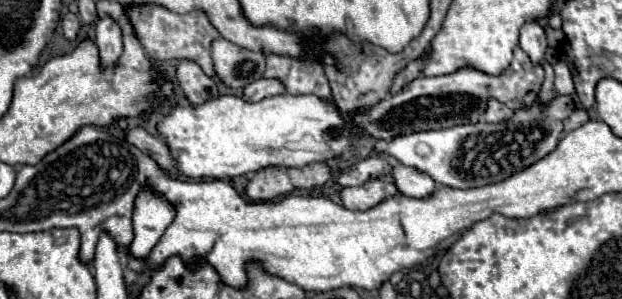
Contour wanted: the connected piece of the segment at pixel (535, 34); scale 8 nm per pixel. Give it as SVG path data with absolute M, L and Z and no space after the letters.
M529 20L523 24L519 46L529 54L529 58L533 62L537 62L537 64L543 62L543 56L547 50L547 36L545 36L543 26L537 20Z

